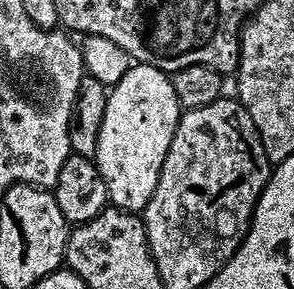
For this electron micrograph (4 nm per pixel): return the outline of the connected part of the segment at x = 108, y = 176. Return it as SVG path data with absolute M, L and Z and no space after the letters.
M131 66L124 79L112 87L109 96L108 109L104 109L104 125L100 129L96 162L104 177L104 185L108 185L110 203L120 211L142 213L154 199L156 185L160 185L160 173L164 169L168 149L172 149L172 137L176 137L184 109L176 97L173 78L155 67Z

